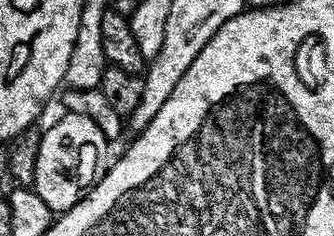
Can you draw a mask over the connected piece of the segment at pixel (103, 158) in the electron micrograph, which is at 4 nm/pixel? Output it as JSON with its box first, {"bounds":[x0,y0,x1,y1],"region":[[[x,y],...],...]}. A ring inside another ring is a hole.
{"bounds":[34,112,110,214],"region":[[[72,112],[64,116],[52,129],[45,131],[40,138],[40,149],[38,150],[36,164],[36,181],[34,190],[46,206],[50,206],[53,213],[63,214],[72,208],[79,200],[83,200],[95,184],[103,178],[104,173],[110,167],[108,160],[108,147],[110,141],[104,136],[103,130],[87,114]]]}

